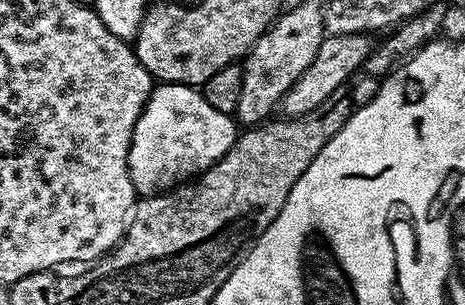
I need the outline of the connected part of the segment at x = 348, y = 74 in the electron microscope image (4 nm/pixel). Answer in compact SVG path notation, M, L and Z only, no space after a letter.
M363 32L338 36L326 35L324 42L319 46L319 54L315 54L311 66L307 66L307 70L299 76L295 86L291 86L291 90L287 90L287 94L281 99L280 111L286 117L292 118L307 114L323 102L327 102L331 94L342 91L364 69L365 60L371 55L374 47L374 37Z

